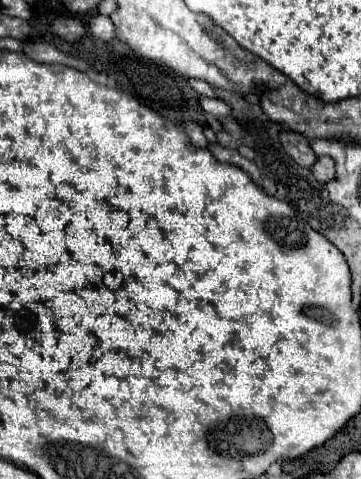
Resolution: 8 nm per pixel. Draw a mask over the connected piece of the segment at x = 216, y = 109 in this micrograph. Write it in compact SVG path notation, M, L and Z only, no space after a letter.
M200 95L200 105L204 107L204 111L212 113L214 117L220 117L220 115L230 115L230 109L226 103L218 101L218 99L212 99L212 97L206 97L206 95Z

